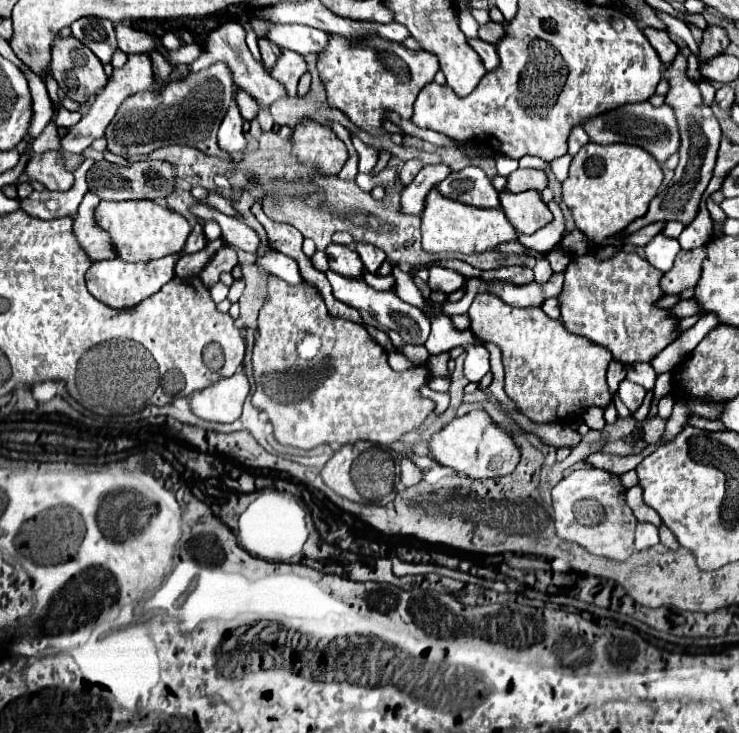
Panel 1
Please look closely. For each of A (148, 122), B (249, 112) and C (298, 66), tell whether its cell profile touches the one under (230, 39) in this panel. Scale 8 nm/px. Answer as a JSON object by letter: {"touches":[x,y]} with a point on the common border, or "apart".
{"A":{"touches":[223,64]},"B":{"touches":[252,97]},"C":{"touches":[279,81]}}

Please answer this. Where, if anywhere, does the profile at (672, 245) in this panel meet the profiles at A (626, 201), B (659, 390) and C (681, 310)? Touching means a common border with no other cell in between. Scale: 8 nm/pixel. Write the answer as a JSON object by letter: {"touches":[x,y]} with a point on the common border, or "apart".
{"A":"apart","B":"apart","C":"apart"}

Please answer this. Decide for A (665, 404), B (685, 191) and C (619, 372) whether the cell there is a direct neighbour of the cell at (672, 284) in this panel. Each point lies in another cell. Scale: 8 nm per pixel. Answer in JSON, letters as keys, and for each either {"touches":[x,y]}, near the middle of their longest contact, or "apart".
{"A":"apart","B":"apart","C":"apart"}

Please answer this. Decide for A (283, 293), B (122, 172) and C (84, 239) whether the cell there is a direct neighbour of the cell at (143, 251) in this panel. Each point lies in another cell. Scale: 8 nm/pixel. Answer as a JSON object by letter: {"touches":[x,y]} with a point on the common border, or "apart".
{"A":"apart","B":{"touches":[128,199]},"C":{"touches":[105,229]}}

